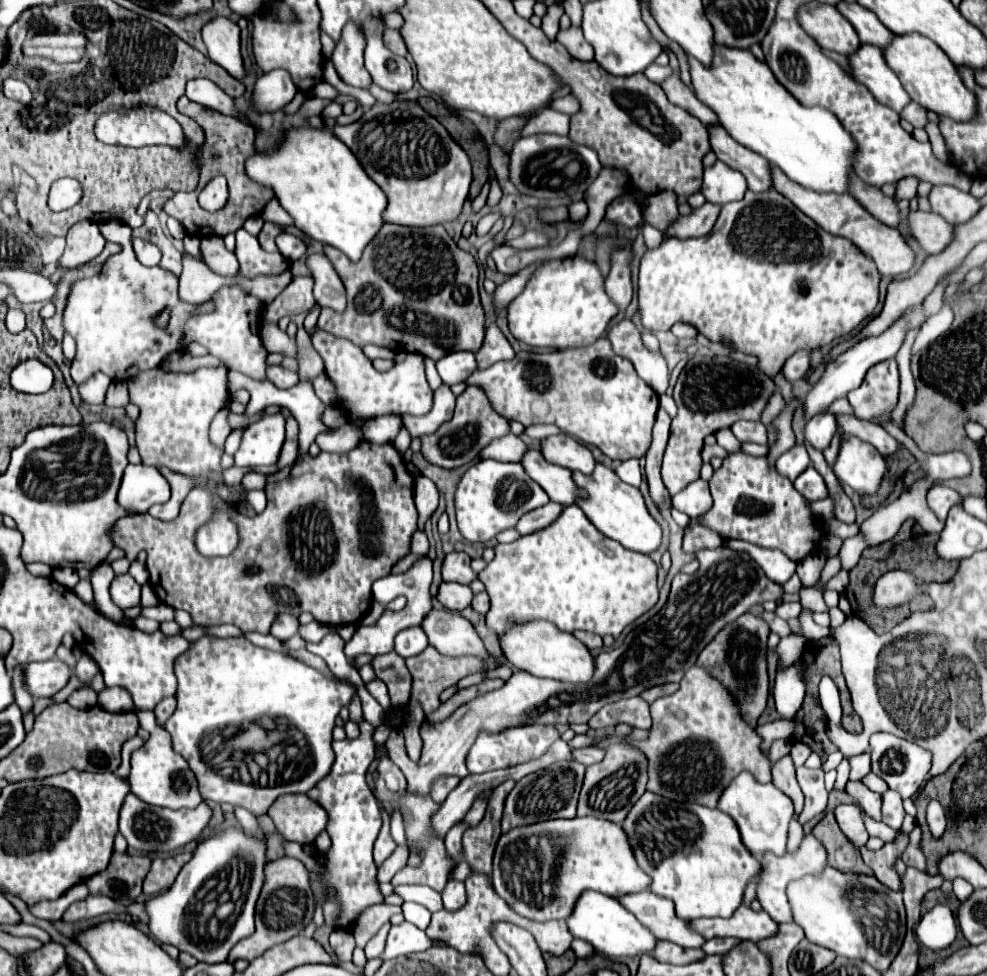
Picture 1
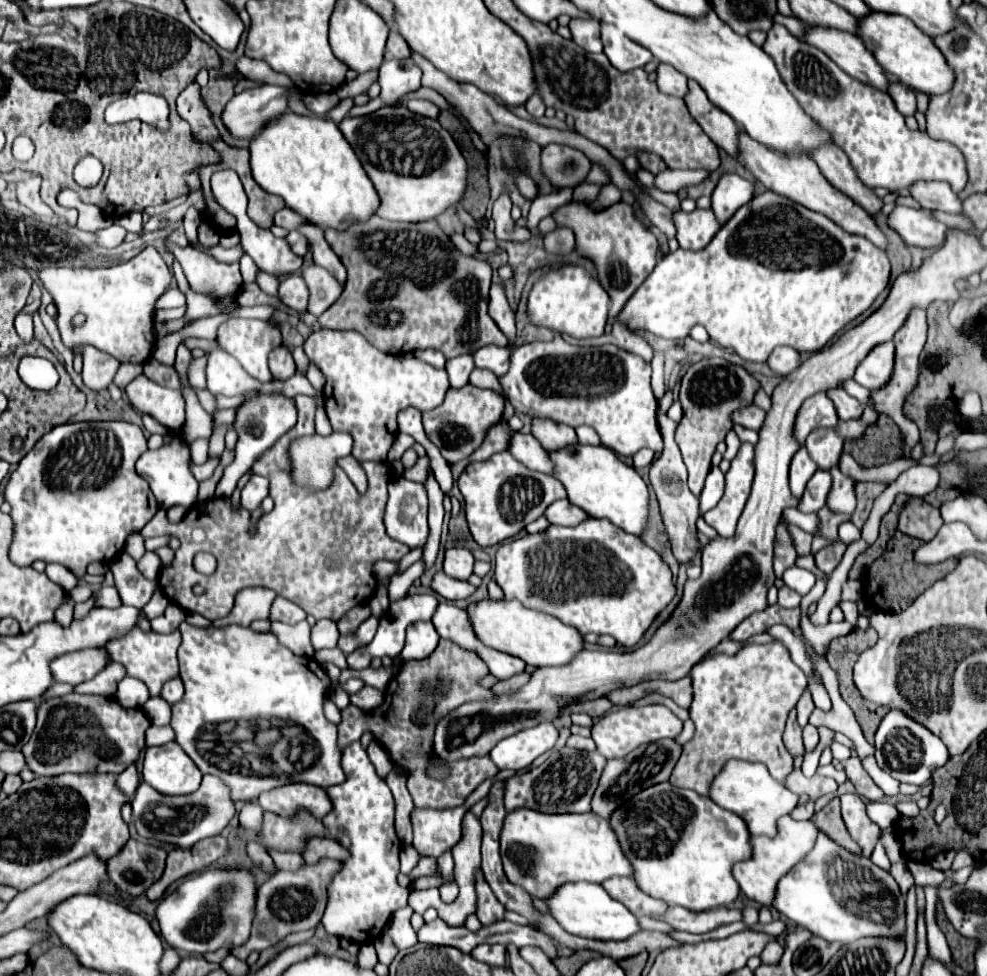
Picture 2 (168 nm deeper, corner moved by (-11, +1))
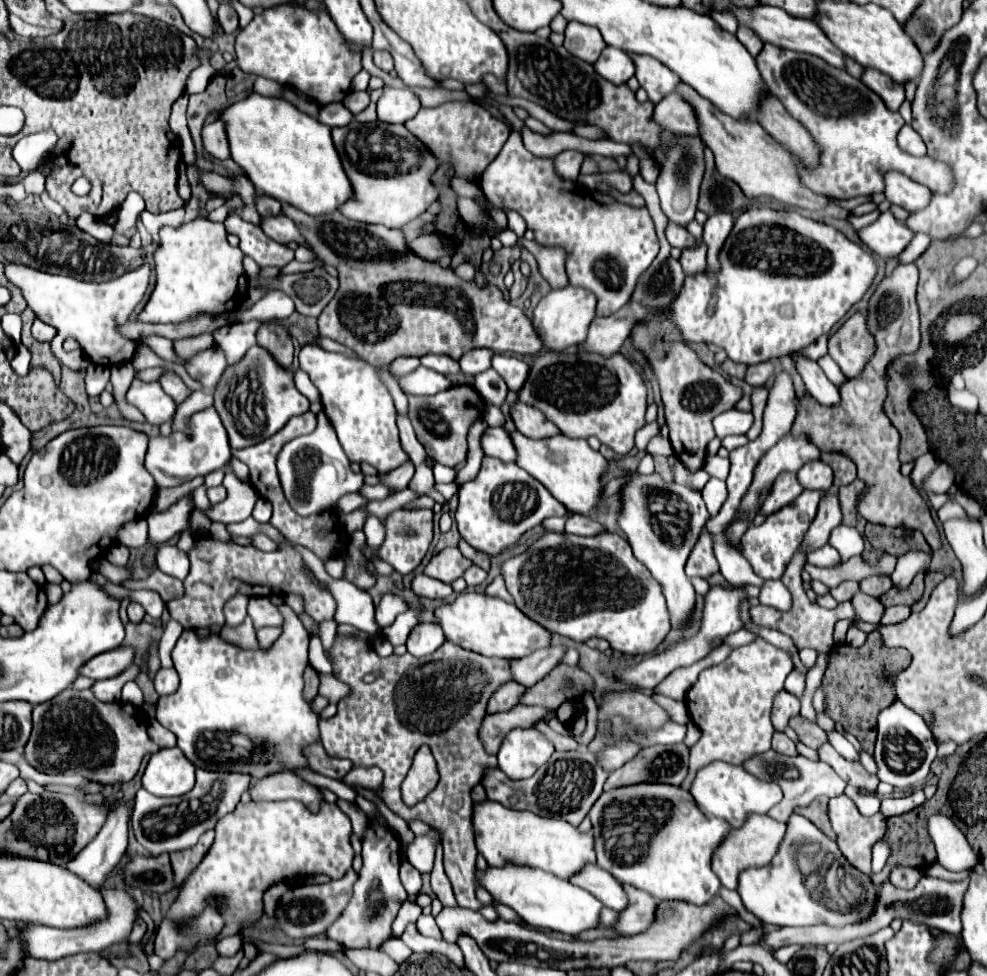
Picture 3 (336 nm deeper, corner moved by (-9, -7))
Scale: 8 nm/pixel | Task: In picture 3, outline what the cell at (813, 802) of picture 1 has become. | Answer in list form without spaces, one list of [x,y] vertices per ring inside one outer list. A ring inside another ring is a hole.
[[[769,750],[769,752],[761,752],[761,756],[753,756],[753,760],[747,760],[743,764],[743,768],[757,778],[779,784],[779,788],[783,790],[783,800],[767,812],[771,818],[775,818],[779,822],[785,822],[785,818],[789,818],[793,814],[795,806],[807,806],[817,796],[839,796],[839,794],[843,794],[843,790],[847,786],[829,764],[825,764],[821,760],[809,760],[799,754],[785,756],[785,754],[777,754],[775,750]]]

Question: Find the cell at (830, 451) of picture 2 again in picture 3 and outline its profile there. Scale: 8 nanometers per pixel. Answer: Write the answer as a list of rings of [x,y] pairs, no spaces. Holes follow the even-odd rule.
[[[815,460],[815,462],[805,464],[797,472],[797,478],[801,480],[801,484],[803,484],[805,490],[823,492],[823,490],[827,490],[833,484],[833,470],[825,462]]]

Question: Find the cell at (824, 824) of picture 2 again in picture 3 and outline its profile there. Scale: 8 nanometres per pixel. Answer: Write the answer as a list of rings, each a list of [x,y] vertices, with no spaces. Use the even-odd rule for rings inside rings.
[[[819,796],[819,798],[813,800],[809,806],[797,808],[795,812],[801,814],[801,816],[805,816],[805,818],[809,818],[825,836],[833,838],[835,832],[833,832],[833,828],[831,828],[831,824],[829,824],[829,818],[827,818],[827,800],[829,800],[829,798]]]

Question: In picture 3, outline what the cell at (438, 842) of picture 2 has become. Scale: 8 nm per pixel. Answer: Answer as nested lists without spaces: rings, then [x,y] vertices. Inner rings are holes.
[[[433,830],[429,836],[417,838],[413,844],[407,848],[407,860],[421,872],[431,872],[433,868],[433,856],[435,856],[435,842],[439,842],[441,836]]]

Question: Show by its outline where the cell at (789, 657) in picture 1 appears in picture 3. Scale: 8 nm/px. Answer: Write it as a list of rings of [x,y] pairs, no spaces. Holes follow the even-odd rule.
[[[757,636],[753,642],[733,648],[721,664],[715,664],[699,674],[697,682],[687,692],[685,704],[691,720],[701,728],[703,736],[695,746],[691,746],[689,774],[681,788],[689,790],[695,772],[715,760],[743,764],[753,754],[771,748],[771,702],[783,688],[791,668],[793,660],[787,650],[781,650]]]

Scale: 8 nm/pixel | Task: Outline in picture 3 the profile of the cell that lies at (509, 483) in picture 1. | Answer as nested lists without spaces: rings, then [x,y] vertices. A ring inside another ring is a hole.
[[[485,456],[477,478],[459,486],[459,508],[455,518],[461,536],[473,548],[497,556],[505,548],[513,546],[527,530],[539,526],[545,518],[563,516],[565,512],[567,508],[517,464],[505,464],[497,458]]]

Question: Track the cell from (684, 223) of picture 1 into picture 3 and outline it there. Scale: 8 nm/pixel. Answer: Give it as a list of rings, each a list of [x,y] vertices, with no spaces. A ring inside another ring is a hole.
[[[699,242],[699,248],[683,250],[683,254],[681,254],[681,266],[683,266],[685,274],[701,274],[701,272],[705,272],[705,268],[707,268],[705,250],[707,248],[705,248],[703,242]]]

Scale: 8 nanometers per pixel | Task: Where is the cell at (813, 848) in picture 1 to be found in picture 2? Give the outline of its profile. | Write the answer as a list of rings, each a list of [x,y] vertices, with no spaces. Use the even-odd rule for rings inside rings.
[[[783,816],[779,820],[779,834],[775,838],[767,838],[767,836],[751,838],[753,858],[733,866],[733,876],[739,882],[741,892],[747,898],[759,902],[761,906],[773,906],[775,888],[777,888],[779,880],[783,876],[787,876],[787,872],[791,872],[791,868],[795,868],[795,864],[799,864],[799,860],[803,860],[803,856],[807,856],[811,846],[815,846],[817,834],[819,834],[819,830],[815,828],[815,824],[797,822],[791,816]]]

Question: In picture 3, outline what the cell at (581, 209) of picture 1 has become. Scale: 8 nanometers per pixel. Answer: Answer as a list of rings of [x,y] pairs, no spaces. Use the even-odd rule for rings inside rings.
[[[522,240],[522,246],[529,250],[537,262],[543,278],[551,284],[551,288],[565,288],[569,284],[565,274],[565,250],[561,248],[543,248],[535,240]]]

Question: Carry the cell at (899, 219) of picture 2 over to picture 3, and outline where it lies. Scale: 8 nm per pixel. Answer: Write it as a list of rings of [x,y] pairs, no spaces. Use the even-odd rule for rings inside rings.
[[[881,212],[873,224],[857,230],[857,236],[877,256],[893,258],[905,250],[913,238],[913,232],[897,222],[891,212]]]

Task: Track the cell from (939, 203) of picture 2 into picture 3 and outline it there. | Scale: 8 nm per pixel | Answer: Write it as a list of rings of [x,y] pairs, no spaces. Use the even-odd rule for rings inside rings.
[[[885,172],[883,182],[885,182],[885,190],[883,190],[885,198],[907,212],[921,210],[931,200],[931,190],[923,184],[917,184],[915,180],[909,180],[909,176],[905,174]]]

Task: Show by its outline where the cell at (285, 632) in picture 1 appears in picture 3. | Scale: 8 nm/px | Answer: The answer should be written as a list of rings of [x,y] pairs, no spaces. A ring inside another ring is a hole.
[[[255,596],[249,598],[249,606],[247,606],[247,614],[253,620],[255,628],[265,628],[265,626],[281,626],[283,624],[283,616],[279,614],[279,610],[271,604],[269,598],[265,596]]]

